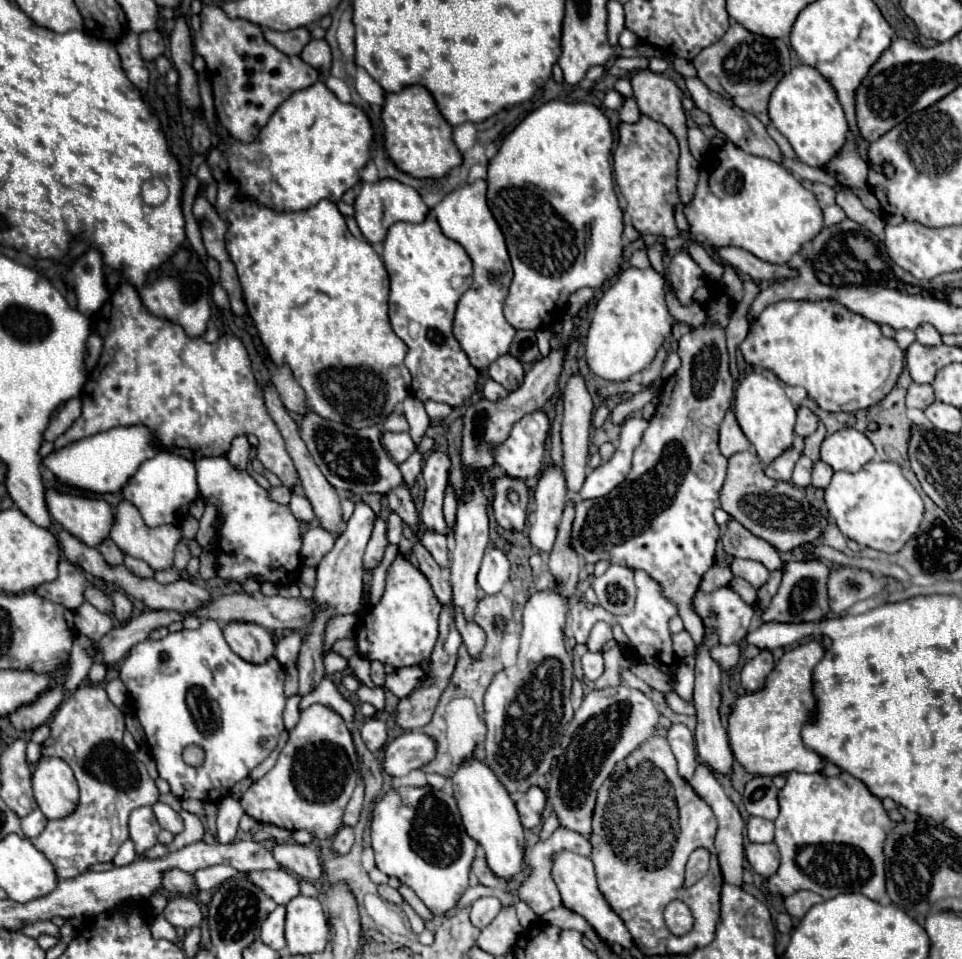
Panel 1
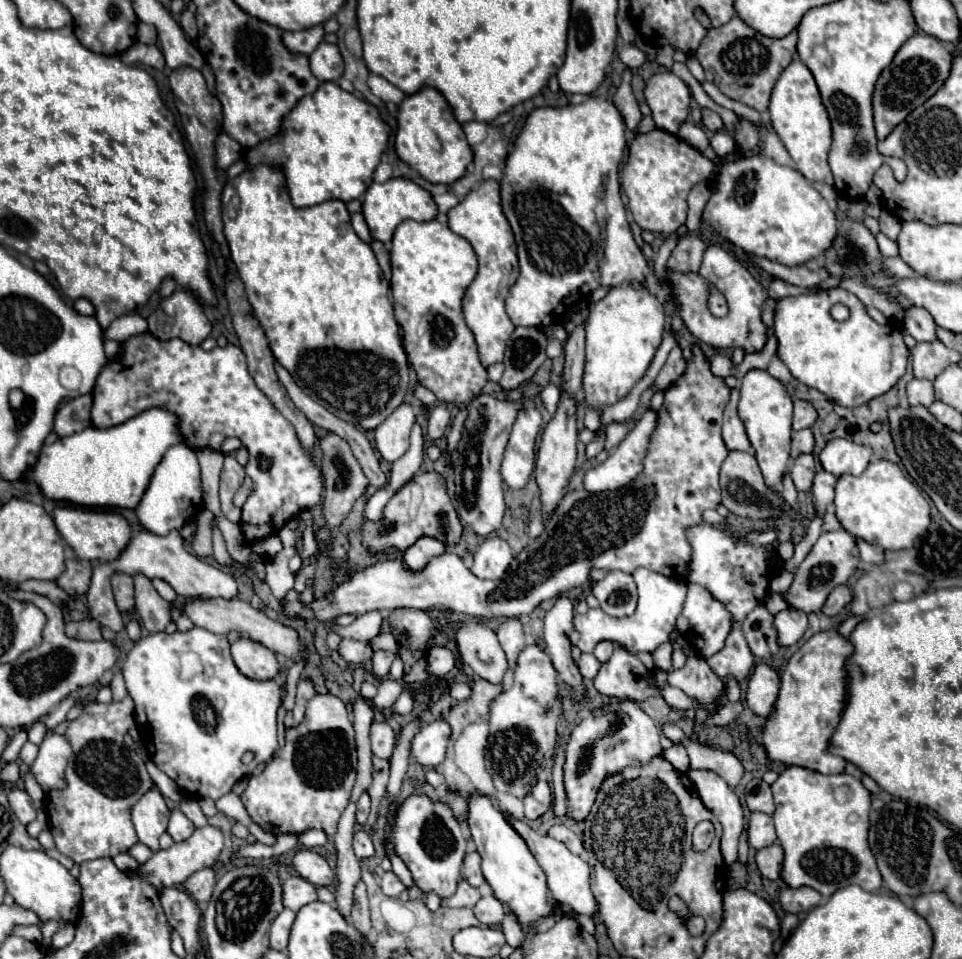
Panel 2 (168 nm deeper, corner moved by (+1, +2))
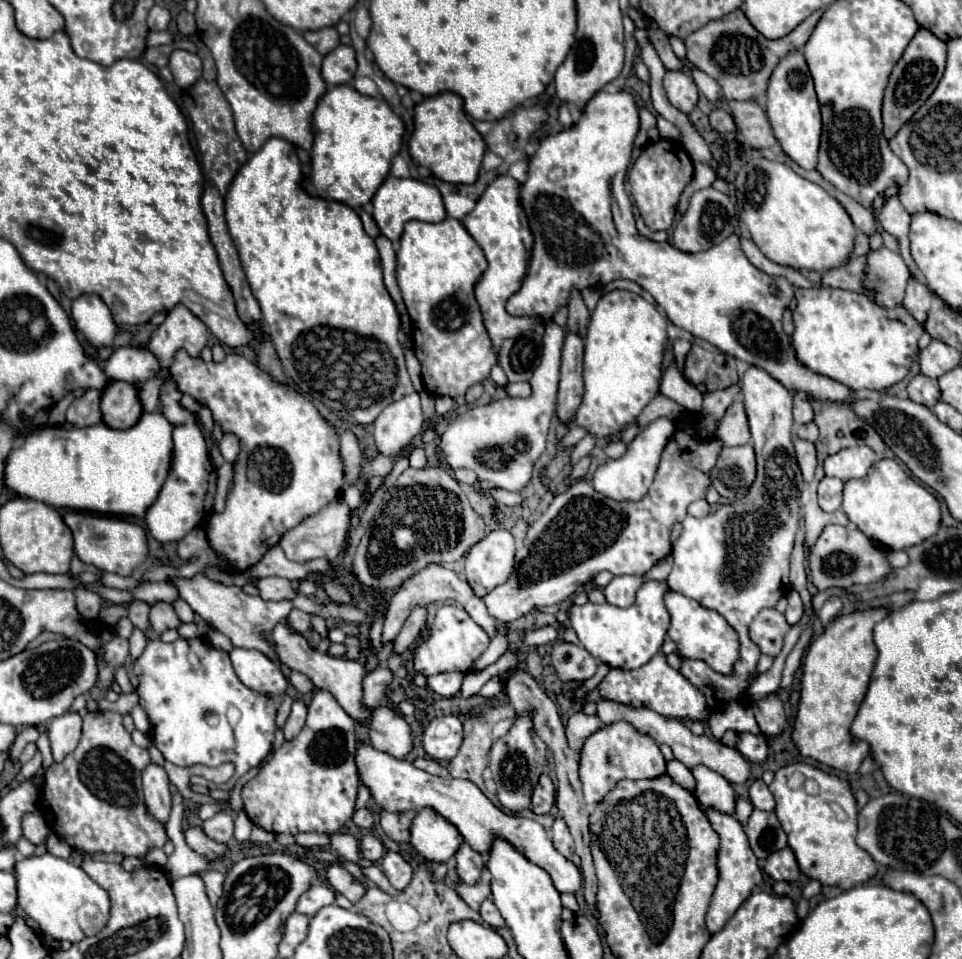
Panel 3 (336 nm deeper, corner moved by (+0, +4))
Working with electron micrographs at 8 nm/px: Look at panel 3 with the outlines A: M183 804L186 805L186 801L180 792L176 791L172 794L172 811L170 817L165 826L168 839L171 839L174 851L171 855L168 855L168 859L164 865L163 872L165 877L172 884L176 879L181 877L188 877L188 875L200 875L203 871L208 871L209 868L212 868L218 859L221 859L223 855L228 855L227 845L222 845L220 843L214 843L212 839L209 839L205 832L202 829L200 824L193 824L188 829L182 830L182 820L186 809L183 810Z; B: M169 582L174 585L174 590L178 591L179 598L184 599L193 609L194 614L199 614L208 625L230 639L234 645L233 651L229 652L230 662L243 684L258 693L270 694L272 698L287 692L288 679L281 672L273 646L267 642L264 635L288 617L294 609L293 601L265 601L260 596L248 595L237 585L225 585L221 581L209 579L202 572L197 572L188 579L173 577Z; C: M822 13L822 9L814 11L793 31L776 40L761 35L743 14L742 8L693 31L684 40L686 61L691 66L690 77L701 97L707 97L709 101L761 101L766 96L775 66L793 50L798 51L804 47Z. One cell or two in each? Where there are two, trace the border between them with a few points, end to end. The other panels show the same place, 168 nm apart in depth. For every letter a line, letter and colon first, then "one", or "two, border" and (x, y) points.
A: two, border (182, 830), (181, 834), (184, 841), (191, 848), (207, 857), (211, 857), (215, 861)
B: two, border (234, 647), (256, 648), (277, 662)
C: two, border (691, 67), (704, 70), (720, 87), (722, 98)

